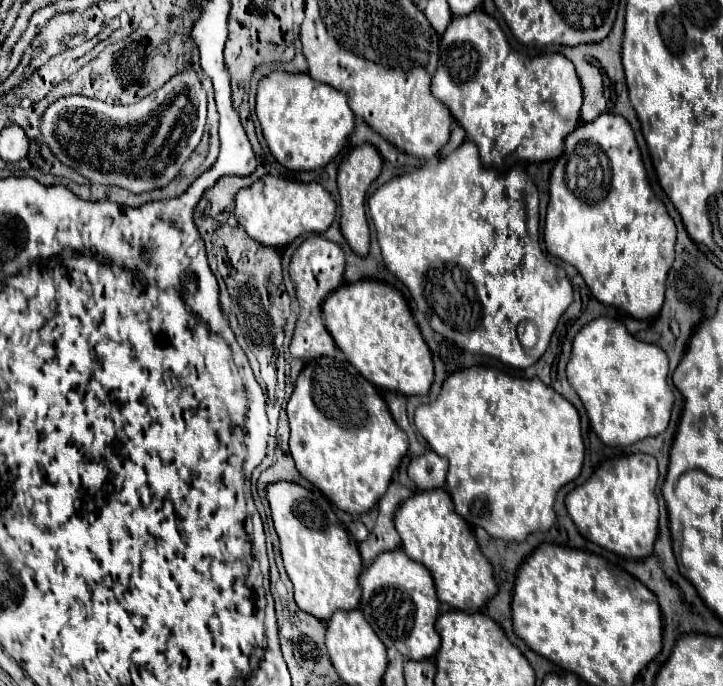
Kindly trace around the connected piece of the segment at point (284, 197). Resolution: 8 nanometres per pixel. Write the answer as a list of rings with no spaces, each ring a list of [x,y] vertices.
[[[268,174],[236,194],[236,218],[240,226],[248,232],[250,238],[272,248],[284,248],[306,232],[314,234],[326,232],[334,216],[336,216],[334,196],[316,182],[310,184],[290,182]]]

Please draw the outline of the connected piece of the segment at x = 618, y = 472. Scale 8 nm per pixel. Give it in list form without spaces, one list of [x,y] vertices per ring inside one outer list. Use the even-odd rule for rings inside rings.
[[[630,454],[604,462],[588,482],[566,496],[566,508],[580,534],[624,558],[642,560],[654,552],[658,536],[658,500],[656,500],[658,464],[654,456]]]

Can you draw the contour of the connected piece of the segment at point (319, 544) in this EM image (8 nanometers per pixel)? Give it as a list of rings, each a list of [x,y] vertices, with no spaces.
[[[278,482],[268,486],[268,502],[280,538],[284,568],[294,584],[294,600],[298,608],[320,620],[330,620],[336,610],[356,608],[362,596],[358,580],[362,558],[358,550],[348,550],[348,532],[336,518],[326,496],[298,484]]]

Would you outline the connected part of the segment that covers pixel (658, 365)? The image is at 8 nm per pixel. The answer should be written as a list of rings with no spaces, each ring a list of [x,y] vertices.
[[[596,318],[586,324],[574,338],[566,374],[584,402],[592,430],[606,446],[630,446],[668,428],[674,406],[668,386],[668,356],[656,344],[630,336],[622,322]]]

